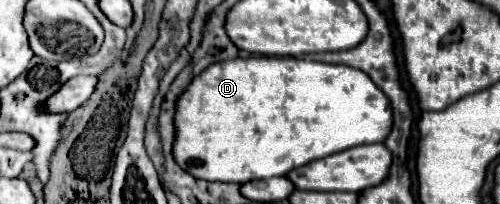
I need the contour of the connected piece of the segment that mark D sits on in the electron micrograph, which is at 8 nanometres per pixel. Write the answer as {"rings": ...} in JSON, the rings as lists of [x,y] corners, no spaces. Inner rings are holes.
{"rings":[[[268,56],[234,58],[234,60],[210,64],[204,72],[200,72],[198,76],[192,78],[192,82],[186,86],[186,90],[180,94],[180,98],[176,102],[174,128],[176,128],[176,144],[172,144],[172,156],[180,168],[188,170],[188,174],[192,174],[200,180],[244,184],[250,180],[286,176],[292,168],[304,166],[310,160],[318,160],[318,158],[330,156],[334,152],[342,152],[346,148],[352,148],[352,146],[384,142],[384,138],[388,136],[388,132],[392,128],[392,110],[390,110],[390,102],[384,96],[384,92],[380,92],[380,88],[376,88],[376,84],[372,84],[372,80],[368,80],[368,76],[364,72],[358,72],[356,68],[346,68],[340,64],[322,64],[322,62],[304,60],[304,58],[268,58]]]}

